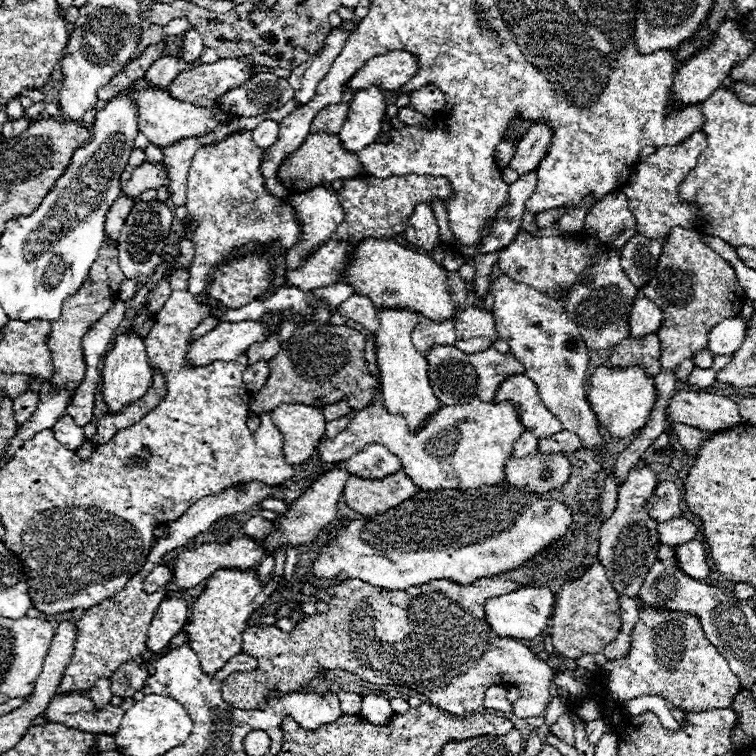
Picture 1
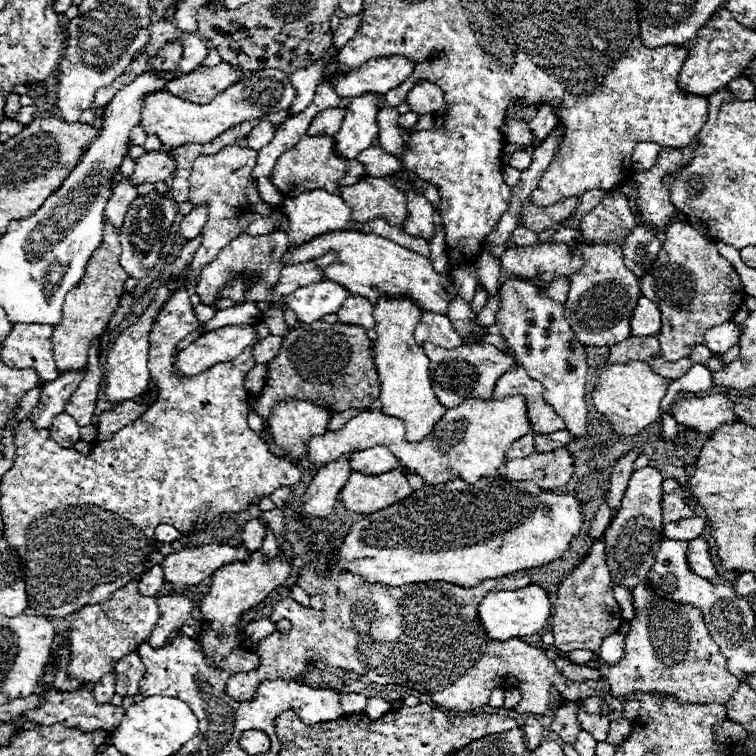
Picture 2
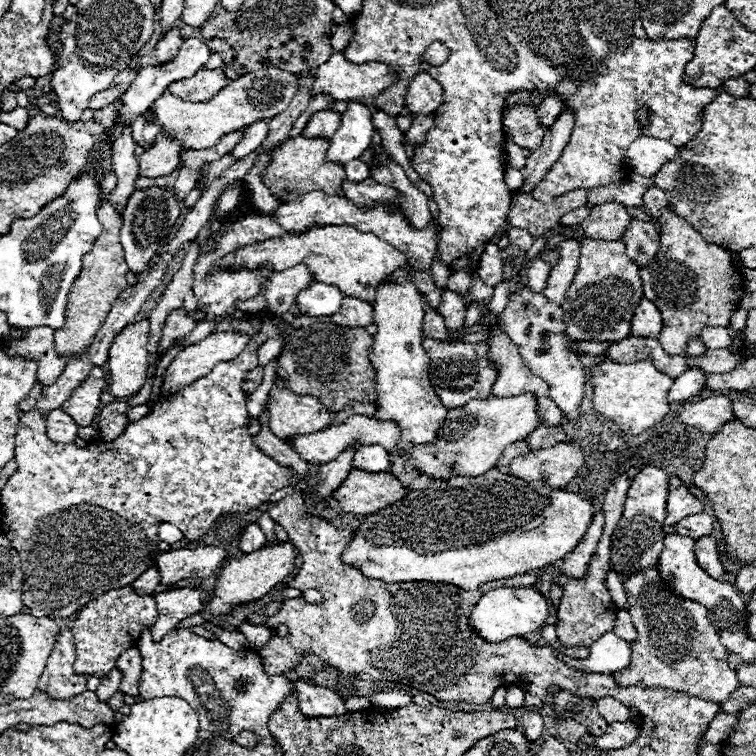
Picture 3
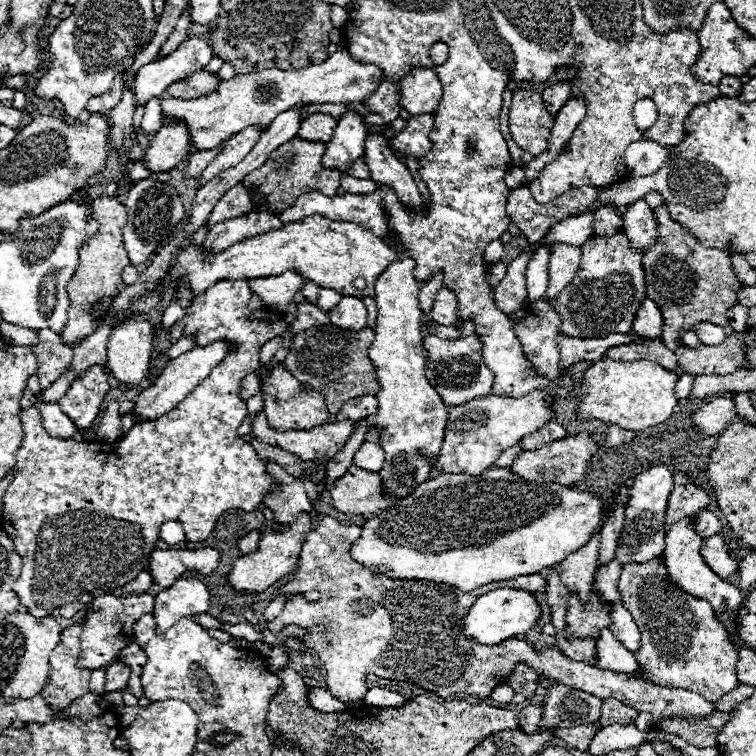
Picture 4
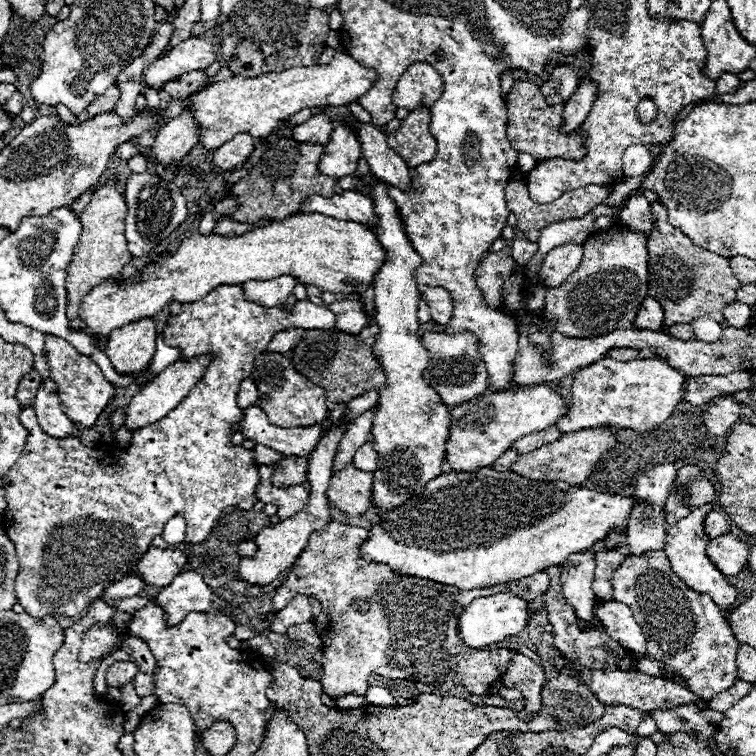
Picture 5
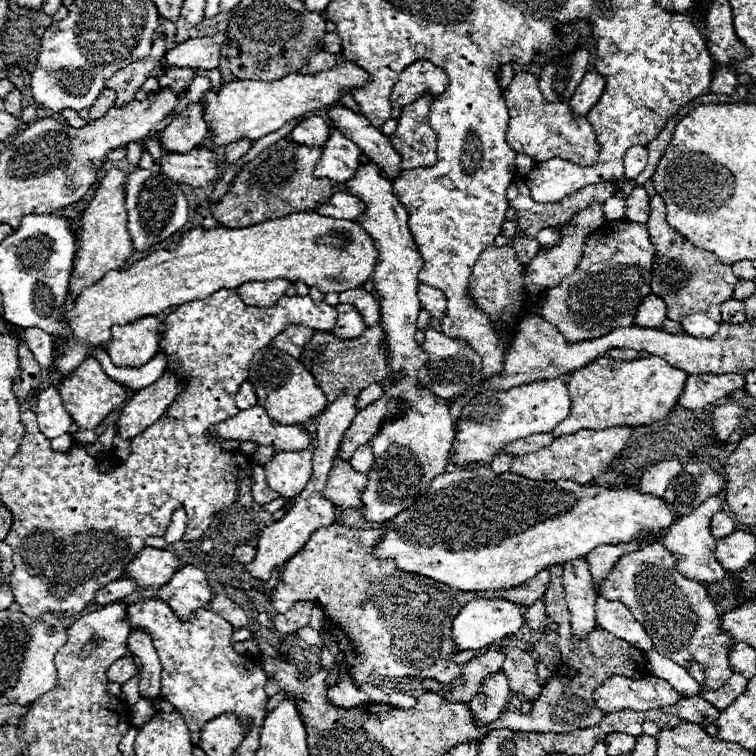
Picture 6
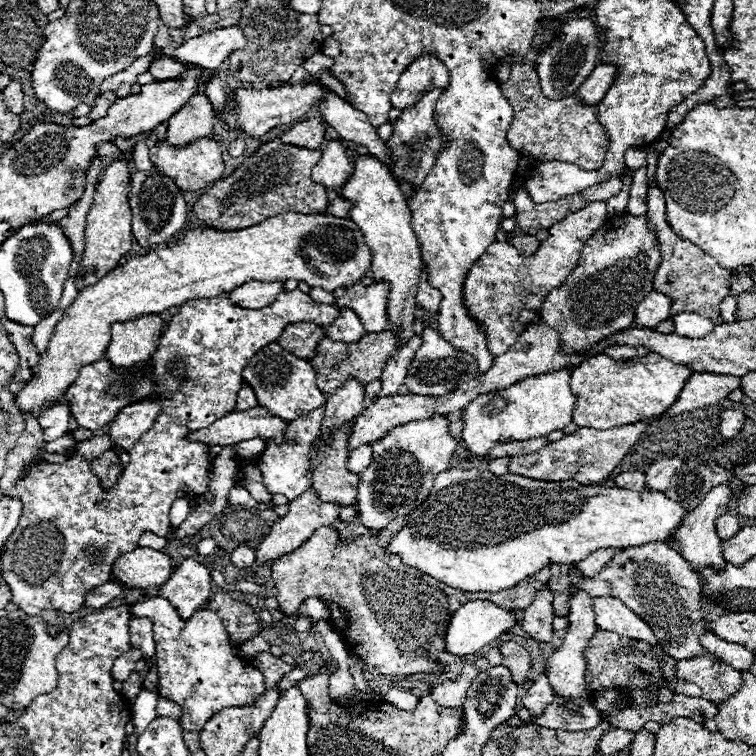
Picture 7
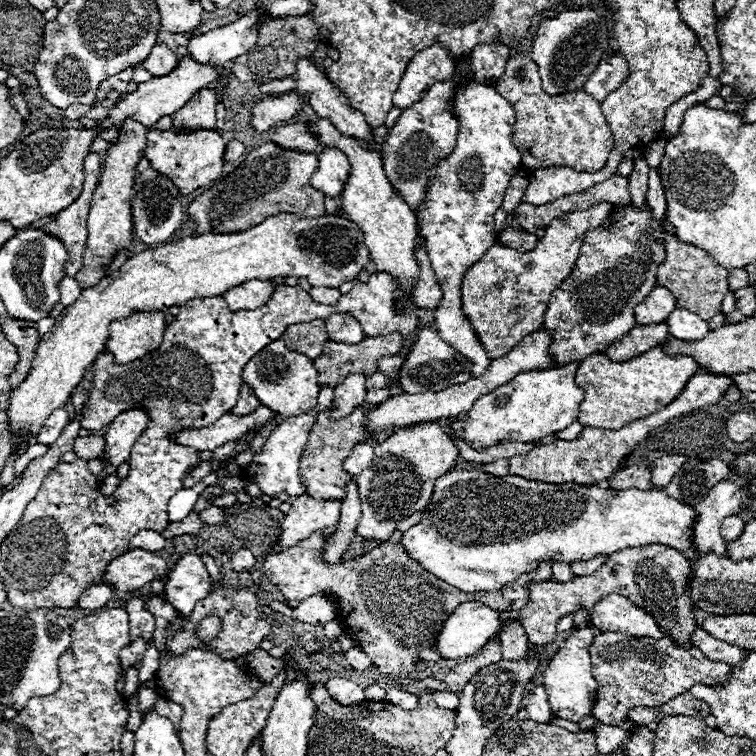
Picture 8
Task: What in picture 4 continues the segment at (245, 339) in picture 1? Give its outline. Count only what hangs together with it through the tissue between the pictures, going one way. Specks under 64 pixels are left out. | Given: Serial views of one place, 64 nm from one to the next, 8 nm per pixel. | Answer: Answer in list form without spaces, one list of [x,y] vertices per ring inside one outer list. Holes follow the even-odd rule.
[[[216,340],[214,344],[208,344],[208,346],[204,346],[204,348],[200,348],[200,346],[198,346],[198,348],[192,348],[192,350],[184,352],[184,354],[180,354],[178,358],[170,360],[170,362],[164,366],[160,378],[158,378],[150,388],[146,388],[140,396],[136,396],[136,400],[134,400],[134,402],[136,402],[134,412],[140,416],[140,422],[144,422],[144,420],[154,420],[154,418],[166,414],[168,410],[172,410],[180,400],[186,398],[186,394],[188,394],[196,384],[200,384],[200,382],[210,374],[210,370],[214,368],[214,364],[222,362],[234,348],[236,348],[236,344],[232,344],[232,342],[228,342],[228,340]]]

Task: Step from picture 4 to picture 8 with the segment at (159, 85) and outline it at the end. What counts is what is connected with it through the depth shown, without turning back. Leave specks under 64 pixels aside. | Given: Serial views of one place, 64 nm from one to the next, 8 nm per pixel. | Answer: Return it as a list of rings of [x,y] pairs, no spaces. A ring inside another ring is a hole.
[[[250,10],[246,16],[228,26],[190,38],[186,54],[190,54],[190,58],[198,60],[200,64],[214,64],[214,66],[230,62],[240,54],[246,54],[258,38],[256,32],[258,16],[260,16],[258,10]]]

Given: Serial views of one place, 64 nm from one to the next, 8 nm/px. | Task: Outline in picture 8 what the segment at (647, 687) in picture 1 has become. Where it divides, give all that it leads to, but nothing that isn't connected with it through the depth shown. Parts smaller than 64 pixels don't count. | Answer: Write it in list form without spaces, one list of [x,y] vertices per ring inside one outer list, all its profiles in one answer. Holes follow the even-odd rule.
[[[648,544],[638,548],[626,548],[608,556],[606,564],[598,568],[592,576],[576,576],[566,584],[558,584],[554,580],[544,580],[542,584],[530,584],[530,602],[520,610],[520,624],[532,644],[548,644],[556,636],[558,618],[572,614],[578,604],[584,604],[586,610],[606,594],[622,594],[638,608],[646,608],[658,620],[658,628],[666,636],[674,640],[674,644],[682,644],[682,648],[692,648],[692,632],[700,626],[696,622],[696,608],[690,600],[690,580],[692,568],[690,560],[678,550],[664,544]]]

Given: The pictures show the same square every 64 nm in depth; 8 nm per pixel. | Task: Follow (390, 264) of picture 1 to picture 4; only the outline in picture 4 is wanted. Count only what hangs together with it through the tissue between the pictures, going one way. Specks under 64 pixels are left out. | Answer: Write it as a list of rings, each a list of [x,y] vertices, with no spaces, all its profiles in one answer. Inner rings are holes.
[[[310,216],[296,224],[284,224],[280,230],[260,234],[238,242],[224,250],[222,254],[212,254],[204,260],[202,250],[188,246],[178,254],[178,262],[170,268],[160,286],[178,284],[182,276],[190,280],[192,294],[210,288],[210,284],[228,278],[266,278],[278,276],[286,270],[298,270],[306,280],[316,282],[322,288],[336,290],[342,296],[374,296],[374,284],[378,276],[394,262],[398,254],[382,238],[374,236],[370,230],[360,228],[352,222],[334,222],[322,216]]]

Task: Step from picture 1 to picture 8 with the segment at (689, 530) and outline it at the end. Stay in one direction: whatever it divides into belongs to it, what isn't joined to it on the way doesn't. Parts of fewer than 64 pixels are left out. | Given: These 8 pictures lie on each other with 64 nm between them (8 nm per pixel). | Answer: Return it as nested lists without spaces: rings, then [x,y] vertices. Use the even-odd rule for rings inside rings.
[[[726,516],[726,520],[722,520],[722,538],[726,542],[738,538],[744,530],[744,522],[738,516]]]

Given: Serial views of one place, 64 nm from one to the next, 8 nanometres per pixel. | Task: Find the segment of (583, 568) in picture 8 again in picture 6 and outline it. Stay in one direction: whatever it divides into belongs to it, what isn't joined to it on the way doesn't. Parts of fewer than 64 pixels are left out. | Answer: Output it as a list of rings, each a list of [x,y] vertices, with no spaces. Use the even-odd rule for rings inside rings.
[[[598,546],[588,554],[590,572],[592,572],[592,578],[596,580],[596,584],[606,580],[610,568],[614,568],[614,564],[618,562],[618,558],[622,554],[624,552],[622,552],[620,546]]]

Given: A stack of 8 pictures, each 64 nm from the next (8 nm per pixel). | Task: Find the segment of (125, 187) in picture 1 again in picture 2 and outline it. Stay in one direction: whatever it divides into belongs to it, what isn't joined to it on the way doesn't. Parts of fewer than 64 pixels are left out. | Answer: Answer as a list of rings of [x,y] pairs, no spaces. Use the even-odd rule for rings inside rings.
[[[146,152],[136,162],[132,184],[140,186],[140,184],[164,182],[168,176],[172,176],[172,172],[174,172],[174,160],[166,152],[160,154]]]

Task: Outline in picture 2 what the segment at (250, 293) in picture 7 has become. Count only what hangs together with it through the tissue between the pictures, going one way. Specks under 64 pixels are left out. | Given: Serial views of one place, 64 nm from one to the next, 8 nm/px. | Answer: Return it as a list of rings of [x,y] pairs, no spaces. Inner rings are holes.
[[[330,250],[330,252],[326,252],[324,256],[320,256],[316,260],[300,262],[300,264],[282,268],[280,282],[276,284],[274,294],[272,294],[272,302],[278,302],[280,296],[290,294],[290,292],[294,292],[298,288],[304,288],[304,286],[310,286],[310,284],[316,284],[316,282],[324,282],[322,268],[330,266],[336,258],[338,258],[338,254],[334,250]]]

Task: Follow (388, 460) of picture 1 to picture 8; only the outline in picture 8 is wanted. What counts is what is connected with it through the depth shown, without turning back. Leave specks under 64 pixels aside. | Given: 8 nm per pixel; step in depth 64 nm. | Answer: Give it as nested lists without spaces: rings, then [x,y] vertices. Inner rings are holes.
[[[356,444],[350,452],[350,456],[346,458],[346,464],[344,464],[344,470],[358,476],[364,468],[370,466],[370,462],[374,460],[374,448],[370,444]]]

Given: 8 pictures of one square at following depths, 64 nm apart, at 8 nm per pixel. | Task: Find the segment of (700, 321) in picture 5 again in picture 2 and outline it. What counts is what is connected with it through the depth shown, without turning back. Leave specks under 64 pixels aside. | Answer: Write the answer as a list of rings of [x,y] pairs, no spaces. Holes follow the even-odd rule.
[[[728,320],[726,324],[714,326],[710,330],[706,330],[704,334],[704,344],[718,354],[726,354],[732,346],[736,346],[740,342],[740,324],[736,324],[734,320]]]

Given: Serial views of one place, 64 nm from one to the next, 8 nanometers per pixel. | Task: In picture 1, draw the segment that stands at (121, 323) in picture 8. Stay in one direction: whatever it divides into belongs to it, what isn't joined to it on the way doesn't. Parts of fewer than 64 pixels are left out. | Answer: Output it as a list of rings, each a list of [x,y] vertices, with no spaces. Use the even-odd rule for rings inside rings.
[[[160,280],[158,286],[148,294],[148,298],[150,298],[150,312],[156,314],[164,306],[168,296],[170,296],[170,284],[168,284],[168,280]],[[120,334],[116,336],[112,348],[108,350],[108,354],[102,360],[102,400],[108,406],[108,414],[118,414],[122,412],[124,406],[134,404],[136,400],[140,400],[150,384],[152,384],[152,370],[148,366],[148,358],[146,358],[146,346],[144,340],[138,336],[128,336],[128,334]]]

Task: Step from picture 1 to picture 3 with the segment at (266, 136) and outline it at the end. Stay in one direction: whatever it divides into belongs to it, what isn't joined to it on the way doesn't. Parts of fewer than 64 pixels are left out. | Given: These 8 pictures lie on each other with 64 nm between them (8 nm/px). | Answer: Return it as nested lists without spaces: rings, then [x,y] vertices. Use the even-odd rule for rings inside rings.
[[[258,120],[258,122],[250,124],[248,130],[244,132],[242,140],[234,146],[234,150],[232,150],[234,156],[236,158],[244,158],[244,154],[254,152],[254,148],[262,146],[262,142],[266,140],[266,136],[268,136],[268,122],[266,120]]]

